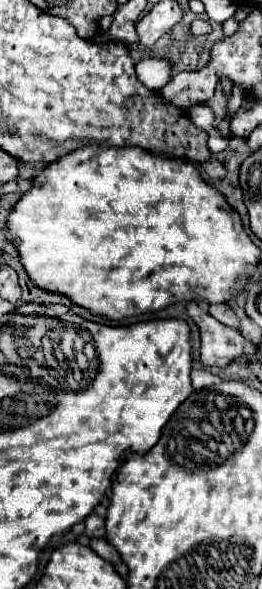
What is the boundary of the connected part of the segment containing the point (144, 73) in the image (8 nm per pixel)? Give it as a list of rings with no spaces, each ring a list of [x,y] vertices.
[[[145,58],[145,60],[137,62],[135,70],[137,70],[137,78],[139,78],[149,90],[159,90],[161,84],[167,84],[171,66],[169,66],[169,62],[165,62],[165,60]]]

